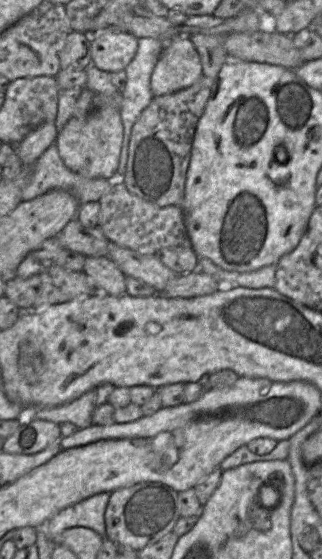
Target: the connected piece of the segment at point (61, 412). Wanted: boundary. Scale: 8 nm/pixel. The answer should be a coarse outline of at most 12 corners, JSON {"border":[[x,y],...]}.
{"border":[[104,383],[79,398],[50,408],[25,408],[17,417],[79,429],[92,424],[96,407],[115,389]]}

